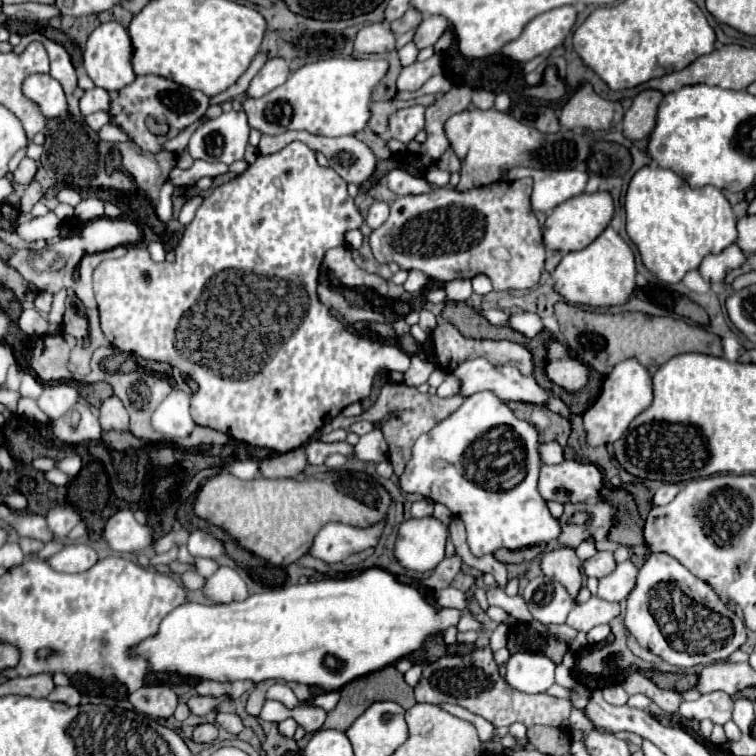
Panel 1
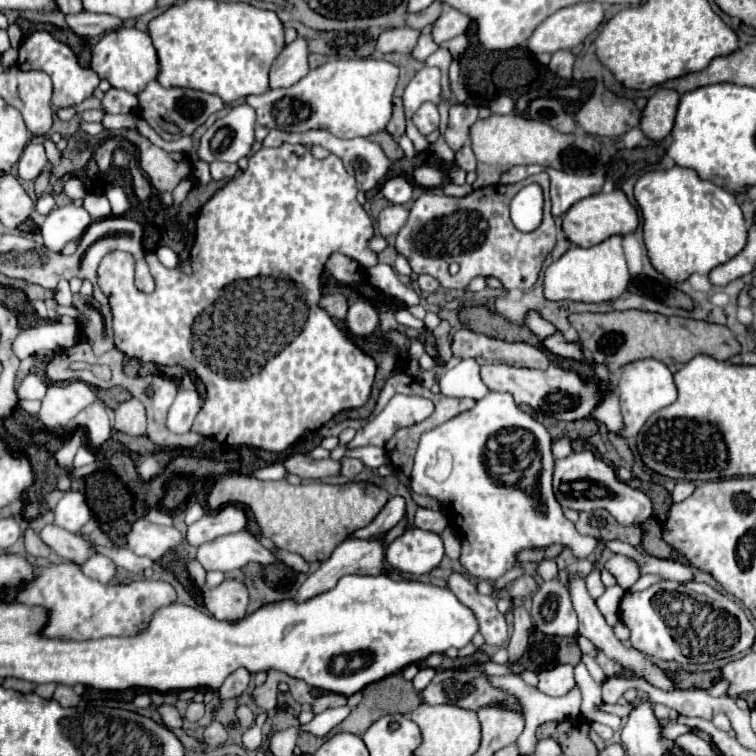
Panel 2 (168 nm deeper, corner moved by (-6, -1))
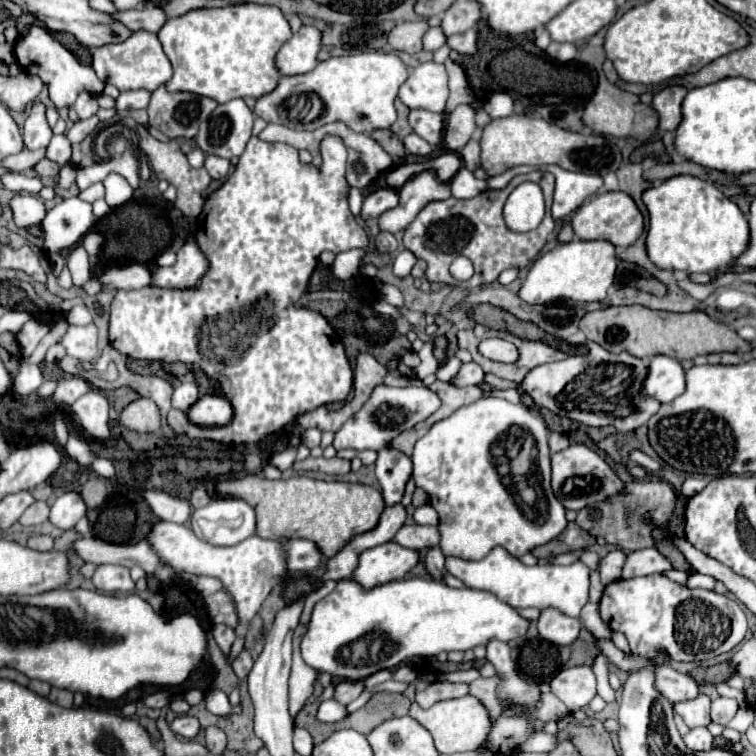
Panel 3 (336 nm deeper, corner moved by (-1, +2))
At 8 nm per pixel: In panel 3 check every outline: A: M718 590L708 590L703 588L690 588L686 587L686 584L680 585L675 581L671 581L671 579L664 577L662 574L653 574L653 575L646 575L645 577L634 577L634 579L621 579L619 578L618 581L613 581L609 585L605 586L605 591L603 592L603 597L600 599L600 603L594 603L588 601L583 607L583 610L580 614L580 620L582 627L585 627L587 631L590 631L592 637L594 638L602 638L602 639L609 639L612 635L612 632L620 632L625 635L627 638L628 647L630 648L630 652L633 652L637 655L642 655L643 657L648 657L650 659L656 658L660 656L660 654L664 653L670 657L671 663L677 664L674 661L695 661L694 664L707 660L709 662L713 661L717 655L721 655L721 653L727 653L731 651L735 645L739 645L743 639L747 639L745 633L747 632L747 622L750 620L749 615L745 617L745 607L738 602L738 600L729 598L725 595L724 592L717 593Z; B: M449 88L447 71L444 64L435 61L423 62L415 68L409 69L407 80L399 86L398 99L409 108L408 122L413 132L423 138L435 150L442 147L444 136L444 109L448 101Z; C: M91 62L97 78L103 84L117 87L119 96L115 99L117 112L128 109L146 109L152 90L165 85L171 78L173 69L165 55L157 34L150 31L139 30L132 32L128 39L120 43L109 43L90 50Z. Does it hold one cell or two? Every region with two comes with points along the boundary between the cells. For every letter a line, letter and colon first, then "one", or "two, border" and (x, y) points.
A: two, border (600, 603), (600, 616), (612, 631)
B: two, border (410, 110), (425, 108), (442, 115)
C: two, border (120, 92), (122, 90), (140, 88), (145, 88), (150, 92)

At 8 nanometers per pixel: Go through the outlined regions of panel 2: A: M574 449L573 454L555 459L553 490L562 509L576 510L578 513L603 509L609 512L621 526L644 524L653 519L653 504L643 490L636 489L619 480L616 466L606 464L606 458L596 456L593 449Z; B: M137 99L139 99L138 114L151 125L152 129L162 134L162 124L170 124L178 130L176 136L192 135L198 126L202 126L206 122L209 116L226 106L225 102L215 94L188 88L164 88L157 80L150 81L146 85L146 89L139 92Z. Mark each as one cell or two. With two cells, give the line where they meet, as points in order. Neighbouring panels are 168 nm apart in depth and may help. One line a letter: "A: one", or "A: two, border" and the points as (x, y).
A: one
B: one

